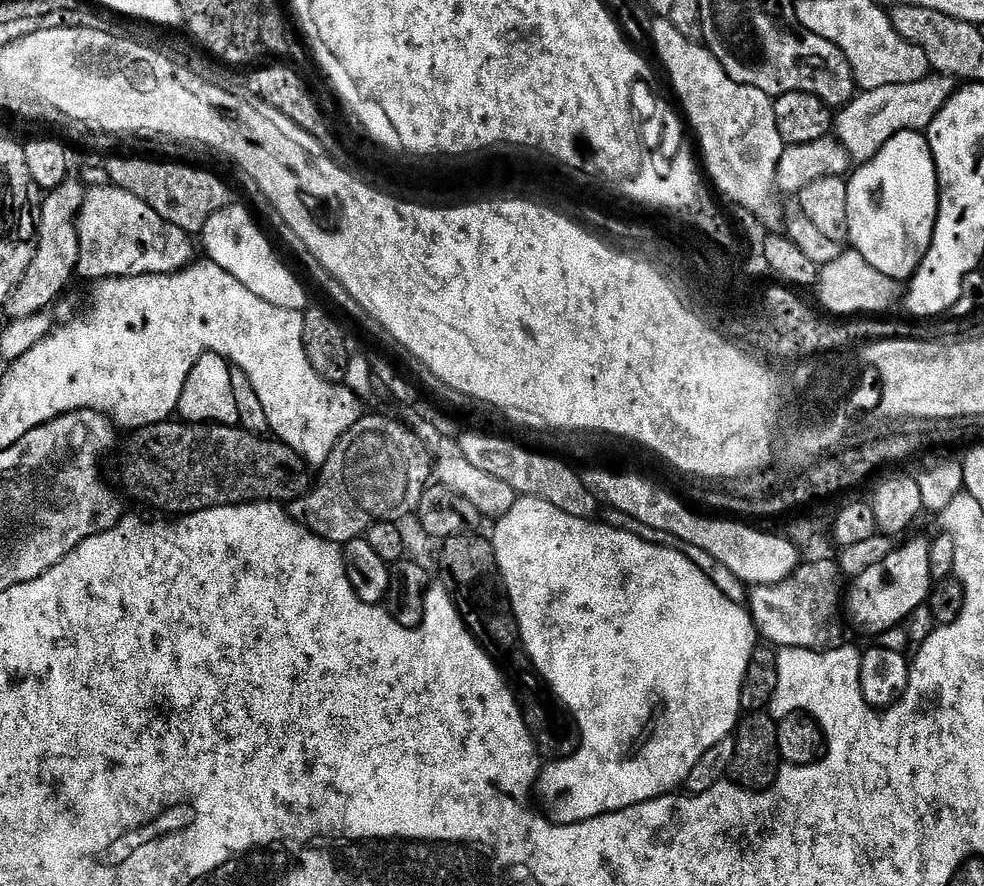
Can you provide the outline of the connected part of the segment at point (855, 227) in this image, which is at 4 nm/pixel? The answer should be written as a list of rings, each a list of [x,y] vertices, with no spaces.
[[[903,132],[896,134],[890,142],[886,142],[886,146],[882,146],[882,150],[872,160],[868,160],[865,164],[859,165],[855,169],[857,172],[851,173],[852,180],[847,181],[848,186],[848,240],[851,247],[855,251],[862,254],[862,258],[866,258],[866,262],[870,262],[870,266],[874,266],[874,270],[878,270],[882,274],[886,274],[891,280],[897,282],[907,282],[911,280],[916,272],[917,266],[924,261],[924,255],[930,250],[932,239],[934,238],[934,230],[936,229],[936,219],[942,207],[942,177],[936,170],[936,163],[932,157],[932,151],[928,145],[928,137],[924,132]]]

